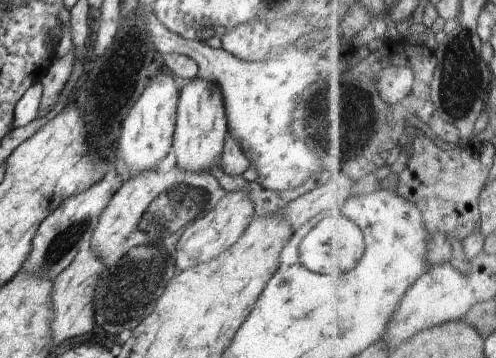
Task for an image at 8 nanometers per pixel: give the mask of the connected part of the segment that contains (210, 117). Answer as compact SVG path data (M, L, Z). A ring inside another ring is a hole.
M196 76L179 90L177 121L173 134L172 150L175 151L177 167L185 171L201 173L217 165L221 159L228 119L219 86L208 79Z

